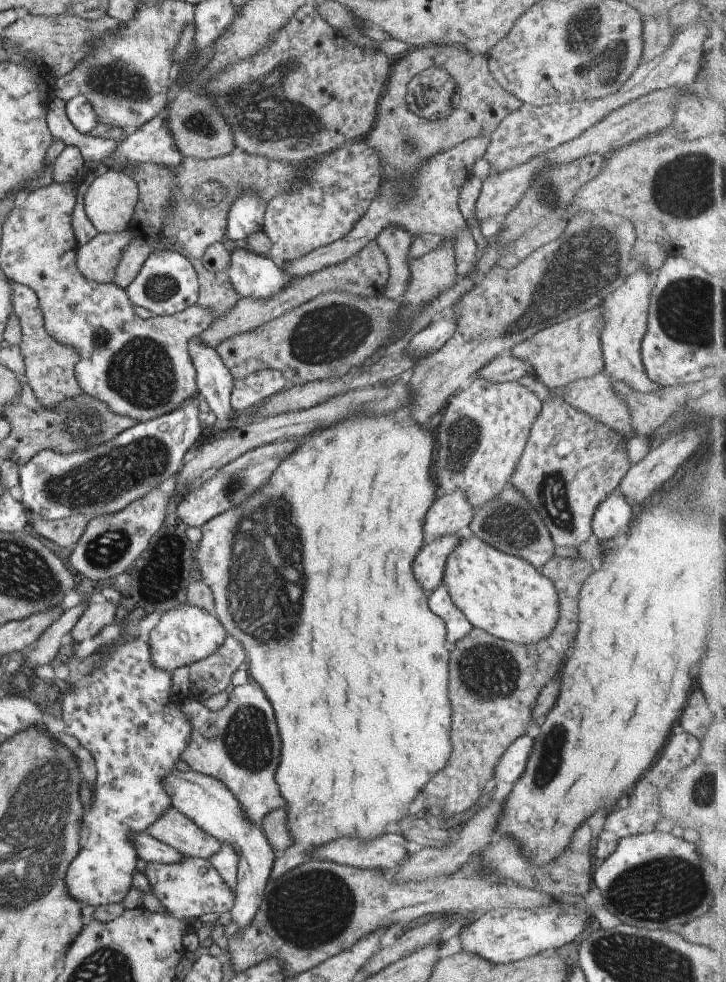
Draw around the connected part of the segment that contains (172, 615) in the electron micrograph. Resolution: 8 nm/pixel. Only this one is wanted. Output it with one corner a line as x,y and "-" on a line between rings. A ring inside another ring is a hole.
187,602
177,604
176,608
156,618
156,623
148,632
147,643
151,664
157,669
173,671
178,666
185,666
209,656
226,638
225,628
207,610
191,606

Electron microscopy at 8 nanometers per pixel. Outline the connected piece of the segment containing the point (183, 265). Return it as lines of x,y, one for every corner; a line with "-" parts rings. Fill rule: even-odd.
172,249
152,250
141,263
137,274
125,288
128,299
154,315
171,315
194,306
198,300
198,281
195,268
181,253

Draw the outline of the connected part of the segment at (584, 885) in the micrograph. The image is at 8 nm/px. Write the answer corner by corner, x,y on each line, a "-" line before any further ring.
583,824
575,830
573,842
553,862
543,864
543,866
533,866
519,854
519,848
513,840
509,840
499,833
489,844
487,850
474,853
462,866
457,868
456,874
466,879
481,879
490,875
497,880
504,879
503,882
512,882
519,887
531,889
535,893
547,894
547,896
551,896
551,900
571,895
584,897
591,888
592,855
589,854
589,850
593,846
589,846
589,842
591,842
591,832
589,832
589,826

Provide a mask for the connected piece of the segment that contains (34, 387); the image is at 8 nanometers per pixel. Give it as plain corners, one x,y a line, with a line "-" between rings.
8,280
12,287
10,296
11,310
17,315
20,324
20,341
18,347
23,360
23,378
34,397
47,411
55,409
61,401
79,397
82,390
74,375
74,368
80,354
75,347
57,342
44,329
44,322
36,294
27,286

